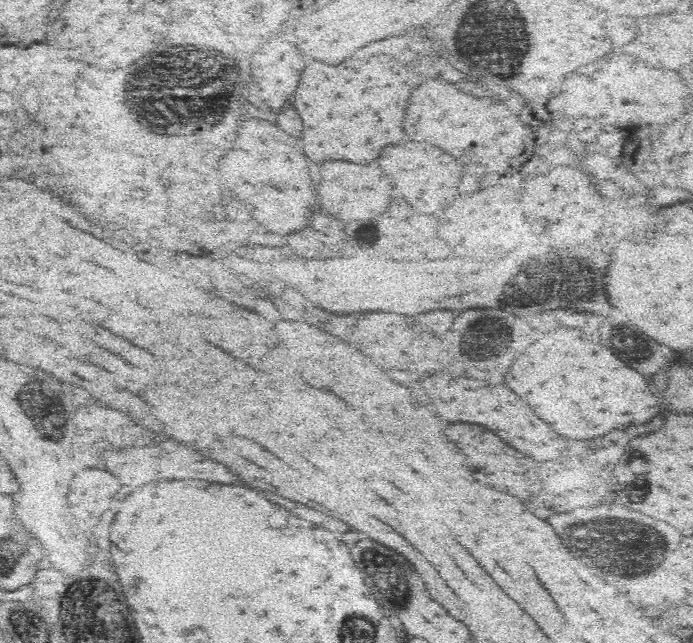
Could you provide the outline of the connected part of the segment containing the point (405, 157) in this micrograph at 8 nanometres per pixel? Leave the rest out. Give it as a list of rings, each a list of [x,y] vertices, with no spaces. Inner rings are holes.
[[[406,142],[404,146],[386,148],[378,158],[378,166],[392,180],[396,196],[404,198],[414,210],[424,214],[432,214],[438,206],[444,206],[446,200],[456,194],[462,178],[458,164],[448,154],[420,142]]]

